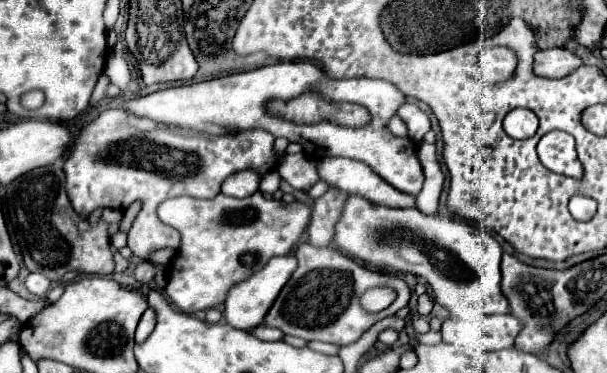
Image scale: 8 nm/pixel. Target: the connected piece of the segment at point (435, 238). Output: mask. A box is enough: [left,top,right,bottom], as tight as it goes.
[335,195,509,315]

